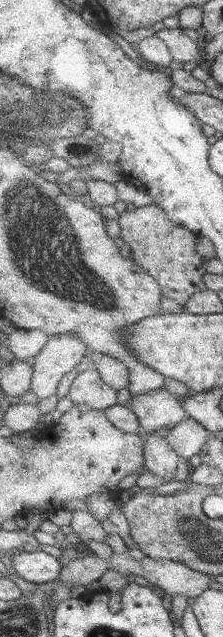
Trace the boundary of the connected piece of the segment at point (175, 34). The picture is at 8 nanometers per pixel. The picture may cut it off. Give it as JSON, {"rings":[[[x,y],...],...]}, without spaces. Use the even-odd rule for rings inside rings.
{"rings":[[[162,27],[162,29],[155,32],[154,35],[168,44],[173,60],[176,62],[201,65],[204,59],[204,51],[200,47],[198,40],[188,37],[188,35],[182,31],[182,27],[175,29]]]}

